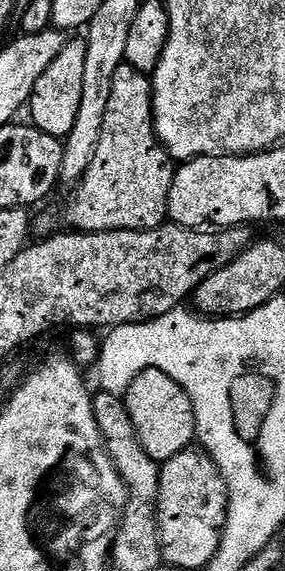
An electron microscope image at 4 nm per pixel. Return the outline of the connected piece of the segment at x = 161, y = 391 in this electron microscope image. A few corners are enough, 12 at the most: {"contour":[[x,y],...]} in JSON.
{"contour":[[157,368],[141,372],[125,401],[154,462],[196,441],[193,404]]}

